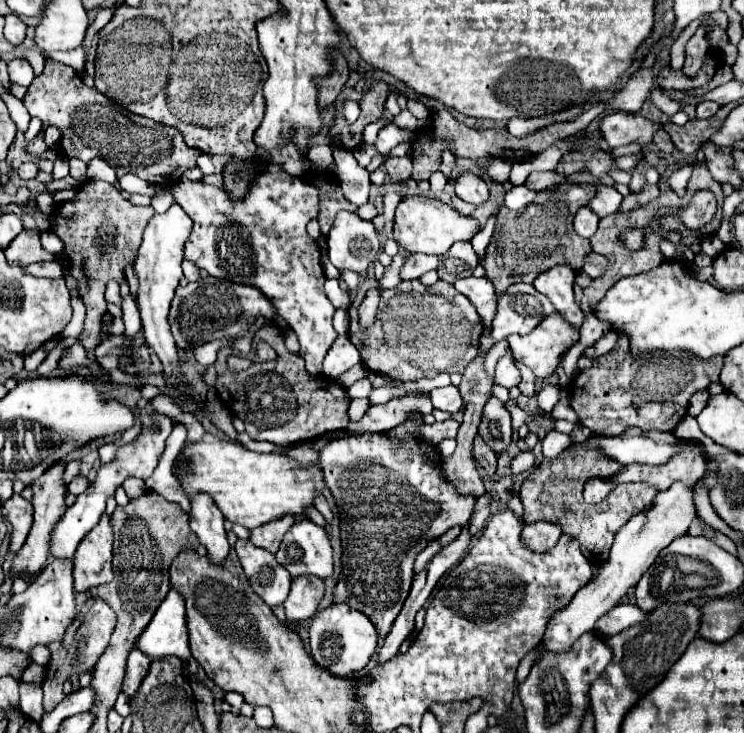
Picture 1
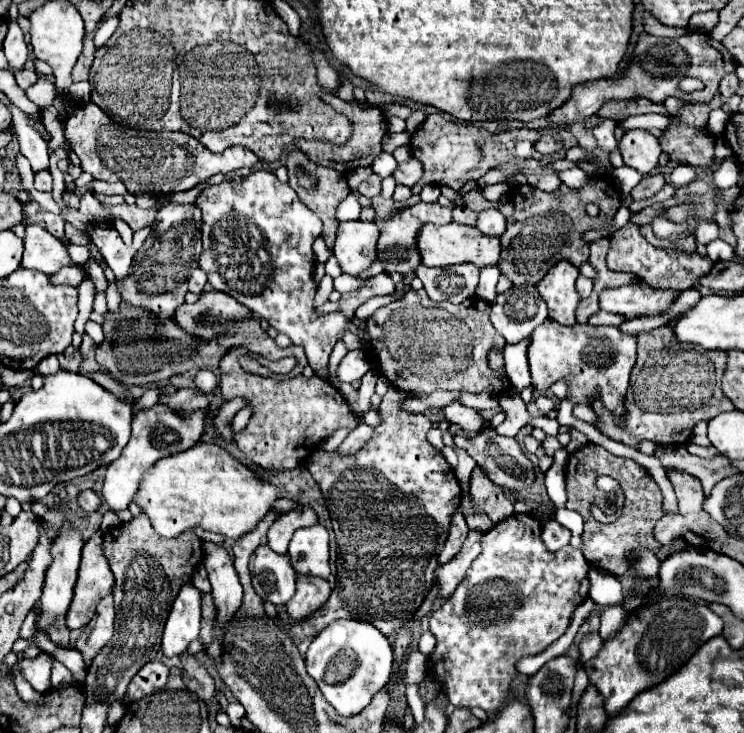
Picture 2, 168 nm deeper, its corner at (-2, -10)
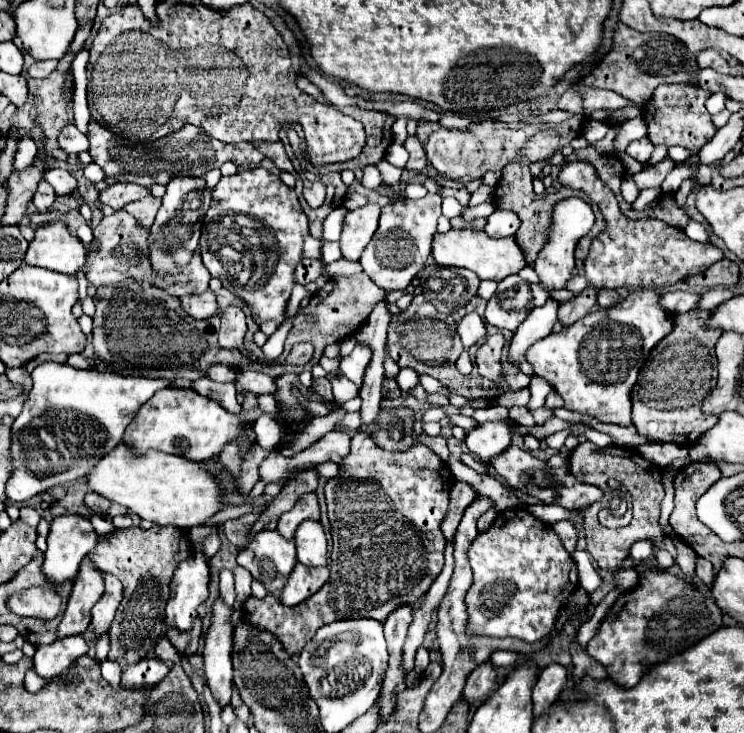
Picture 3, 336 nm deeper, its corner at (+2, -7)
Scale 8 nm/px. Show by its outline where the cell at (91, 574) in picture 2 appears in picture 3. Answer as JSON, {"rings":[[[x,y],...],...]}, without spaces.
{"rings":[[[84,559],[74,579],[74,587],[64,617],[58,625],[58,637],[84,633],[86,627],[90,625],[90,607],[102,597],[102,593],[104,593],[102,571],[96,569],[90,559]]]}

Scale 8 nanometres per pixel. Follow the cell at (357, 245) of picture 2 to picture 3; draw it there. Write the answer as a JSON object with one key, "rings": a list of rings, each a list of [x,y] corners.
{"rings":[[[364,205],[360,209],[348,211],[344,219],[344,229],[340,235],[340,249],[342,257],[348,261],[358,261],[364,247],[370,243],[376,227],[378,227],[380,207],[378,205]]]}

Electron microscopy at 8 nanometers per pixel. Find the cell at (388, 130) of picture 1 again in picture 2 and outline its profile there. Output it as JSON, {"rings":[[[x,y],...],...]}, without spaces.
{"rings":[[[382,152],[382,154],[376,158],[376,162],[372,164],[372,170],[374,170],[374,174],[378,174],[380,178],[392,176],[392,172],[396,170],[396,160],[394,160],[394,156],[388,154],[388,152]]]}

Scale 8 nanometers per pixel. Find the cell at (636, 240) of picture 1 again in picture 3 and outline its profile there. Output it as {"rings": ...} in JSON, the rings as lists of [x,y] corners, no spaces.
{"rings":[[[568,163],[560,171],[560,183],[570,189],[582,189],[592,203],[600,207],[604,213],[608,227],[604,233],[600,233],[590,247],[590,253],[584,261],[584,277],[588,279],[588,285],[594,285],[598,289],[646,289],[646,287],[666,287],[674,283],[683,282],[688,275],[696,275],[700,271],[706,271],[712,263],[722,259],[722,251],[712,245],[702,245],[689,239],[681,229],[676,229],[663,221],[656,219],[640,219],[630,221],[626,219],[620,209],[618,201],[612,191],[598,179],[596,171],[588,163]]]}

